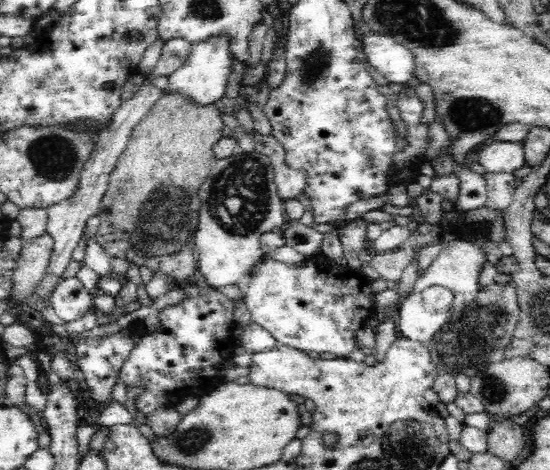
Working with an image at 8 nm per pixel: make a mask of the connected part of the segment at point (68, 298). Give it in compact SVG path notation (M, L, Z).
M77 277L63 278L56 285L51 302L55 313L66 322L79 319L94 307L93 296Z

